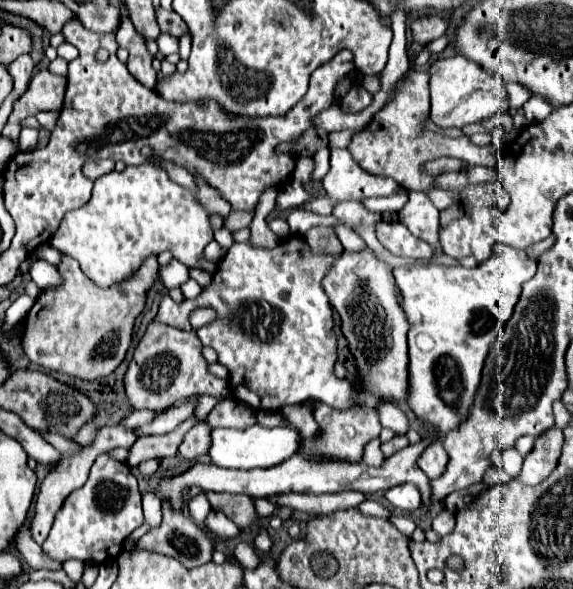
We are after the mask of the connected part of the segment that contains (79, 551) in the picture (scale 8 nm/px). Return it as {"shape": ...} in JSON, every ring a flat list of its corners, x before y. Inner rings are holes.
{"shape":[[98,455,90,469,86,485,70,493,62,509,56,513,54,525,42,549,48,557,60,563,68,559,78,559,86,563,114,561,122,553,122,543,126,535,140,527,142,521,144,515,136,477,120,461,114,461,108,455]]}

